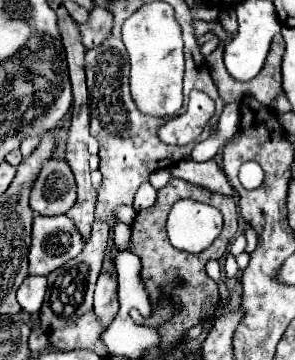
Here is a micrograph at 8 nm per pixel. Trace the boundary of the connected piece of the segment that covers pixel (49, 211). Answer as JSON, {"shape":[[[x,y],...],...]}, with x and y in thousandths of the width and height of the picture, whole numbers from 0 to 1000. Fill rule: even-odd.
{"shape":[[[173,442],[146,458],[105,525],[105,581],[132,597],[207,597],[254,569],[254,497],[227,447]]]}

